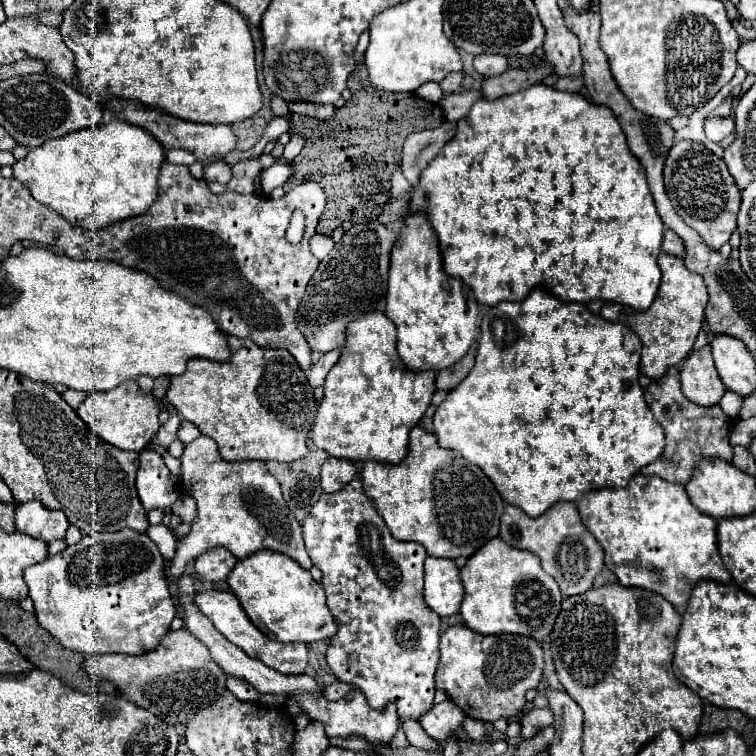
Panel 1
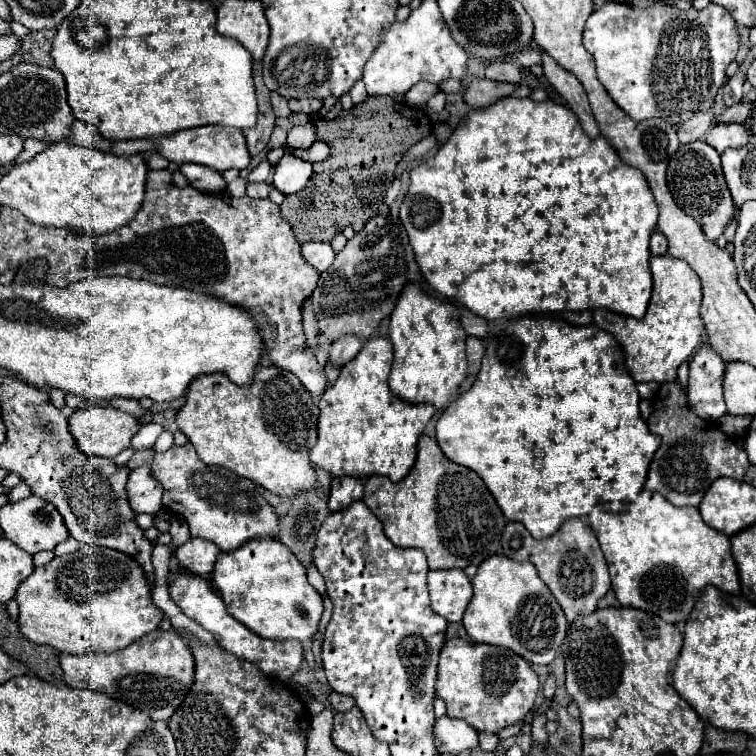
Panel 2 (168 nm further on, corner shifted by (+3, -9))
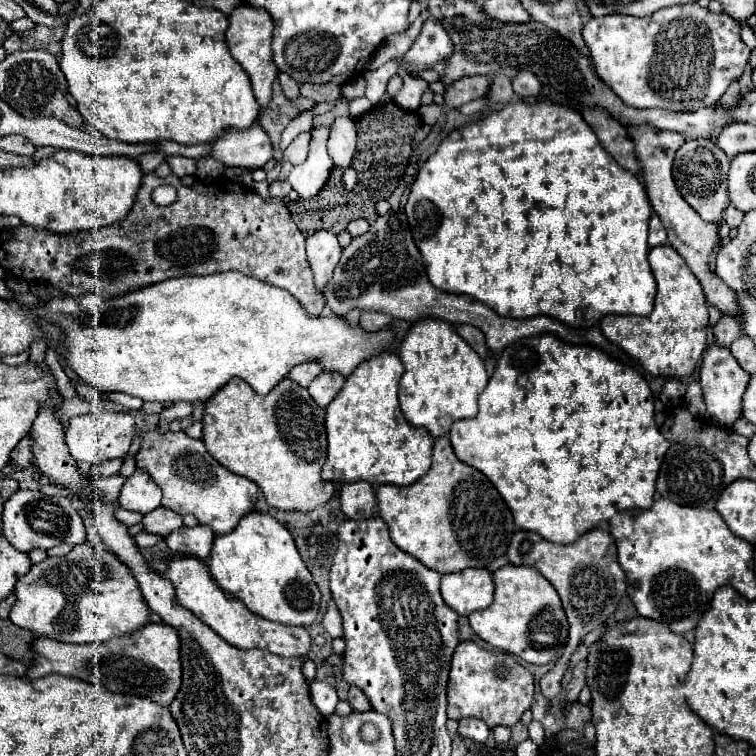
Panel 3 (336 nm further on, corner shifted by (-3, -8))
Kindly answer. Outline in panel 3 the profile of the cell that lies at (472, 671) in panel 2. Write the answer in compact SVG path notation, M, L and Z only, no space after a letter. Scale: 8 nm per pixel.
M460 642L452 662L448 678L448 718L480 718L490 728L504 724L514 726L520 716L530 708L534 700L534 676L514 660L510 654L490 652L476 642Z

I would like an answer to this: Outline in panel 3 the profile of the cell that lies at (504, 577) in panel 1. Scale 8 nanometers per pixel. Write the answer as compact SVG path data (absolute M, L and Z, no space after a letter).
M506 564L496 572L492 572L492 580L494 580L494 602L486 610L478 610L468 616L472 630L490 646L520 656L530 664L550 664L558 660L560 652L564 652L564 644L568 642L568 620L564 616L558 592L552 588L552 584L548 584L548 580L544 580L544 576L540 576L540 572L536 572L534 568L514 564Z

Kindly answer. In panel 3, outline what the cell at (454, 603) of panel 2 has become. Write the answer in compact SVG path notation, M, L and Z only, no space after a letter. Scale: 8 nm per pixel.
M468 568L454 574L444 574L440 594L444 602L460 616L468 616L476 610L484 610L492 602L494 584L488 570Z

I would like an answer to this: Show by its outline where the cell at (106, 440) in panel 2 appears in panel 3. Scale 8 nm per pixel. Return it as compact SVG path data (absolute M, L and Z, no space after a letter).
M100 410L100 412L90 412L84 416L70 418L70 424L66 428L66 444L78 464L92 468L106 460L126 456L134 434L136 434L136 420L132 414Z

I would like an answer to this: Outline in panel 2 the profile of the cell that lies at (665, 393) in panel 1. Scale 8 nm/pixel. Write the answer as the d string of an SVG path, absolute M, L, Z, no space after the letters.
M678 381L664 383L660 387L658 401L654 405L656 411L650 415L648 427L654 435L662 437L662 445L650 463L646 489L662 493L672 505L698 507L712 481L720 477L742 481L750 463L742 445L720 431L718 425L710 427L704 419L694 415L686 403L686 395L682 393Z

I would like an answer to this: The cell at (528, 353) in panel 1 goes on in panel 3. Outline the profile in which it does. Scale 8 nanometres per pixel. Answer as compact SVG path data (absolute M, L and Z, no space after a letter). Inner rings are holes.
M552 334L520 338L520 340L508 344L502 350L500 360L498 360L498 364L494 368L494 374L492 374L486 390L478 398L478 408L480 410L478 410L478 414L474 418L456 420L452 424L448 436L450 436L452 448L454 448L456 456L458 456L458 460L462 460L464 464L480 470L496 486L496 490L500 492L500 496L504 498L508 508L512 510L514 522L516 522L518 528L538 532L548 542L570 544L580 534L596 528L602 520L610 520L614 512L628 510L628 508L650 508L652 506L654 492L656 492L658 470L660 470L660 464L662 464L662 458L664 458L666 450L670 448L670 442L656 428L656 422L654 422L654 396L652 396L644 376L634 366L630 366L626 362L620 362L614 356L608 356L608 352L604 352L600 348L592 348L588 344L584 344L584 346L570 344L570 342L564 342L562 338L552 336ZM520 374L528 376L526 386L518 384Z

